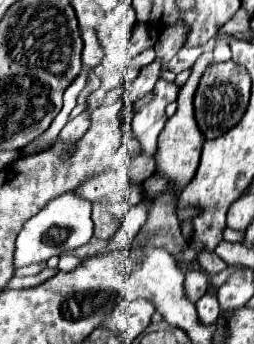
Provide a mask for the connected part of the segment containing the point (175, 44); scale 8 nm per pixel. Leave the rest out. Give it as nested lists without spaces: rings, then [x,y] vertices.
[[[176,23],[176,25],[170,25],[166,27],[158,38],[157,43],[154,46],[156,58],[160,59],[162,63],[162,71],[166,72],[168,61],[177,53],[178,50],[182,49],[182,45],[186,43],[184,39],[188,37],[188,29],[184,23]]]

